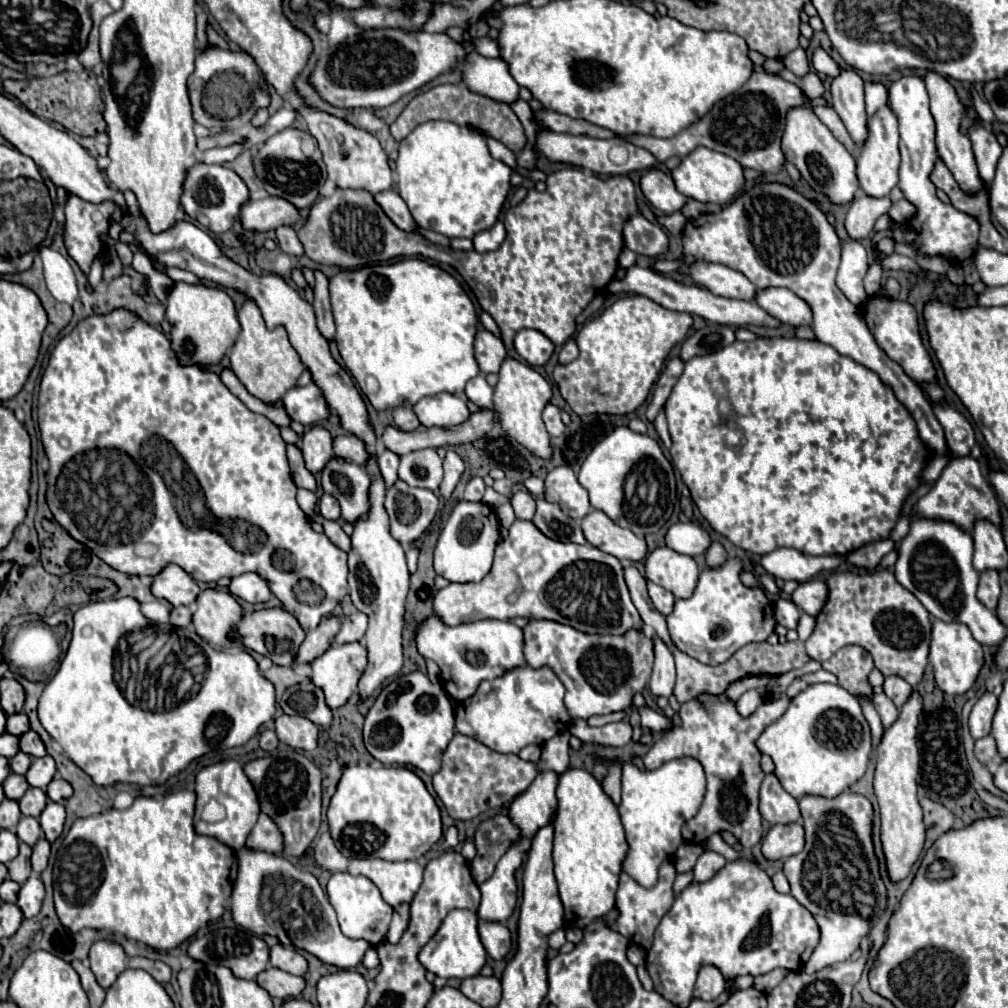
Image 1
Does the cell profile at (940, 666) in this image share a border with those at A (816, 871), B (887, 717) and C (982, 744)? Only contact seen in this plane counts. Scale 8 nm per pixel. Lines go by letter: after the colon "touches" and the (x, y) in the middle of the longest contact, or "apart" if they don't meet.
A: apart
B: apart
C: apart

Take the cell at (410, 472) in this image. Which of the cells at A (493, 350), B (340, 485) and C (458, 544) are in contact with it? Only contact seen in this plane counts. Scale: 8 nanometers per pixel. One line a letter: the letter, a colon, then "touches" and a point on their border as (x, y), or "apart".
A: apart
B: apart
C: apart

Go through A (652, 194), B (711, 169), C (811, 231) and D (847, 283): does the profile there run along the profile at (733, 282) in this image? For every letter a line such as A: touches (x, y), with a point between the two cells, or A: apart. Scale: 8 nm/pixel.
A: apart
B: apart
C: touches (727, 267)
D: apart

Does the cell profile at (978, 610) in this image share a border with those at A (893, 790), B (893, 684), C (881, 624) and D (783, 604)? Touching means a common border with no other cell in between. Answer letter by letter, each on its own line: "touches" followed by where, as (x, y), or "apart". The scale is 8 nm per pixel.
A: apart
B: apart
C: touches (912, 593)
D: apart

